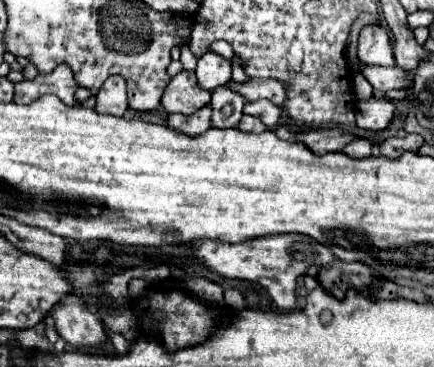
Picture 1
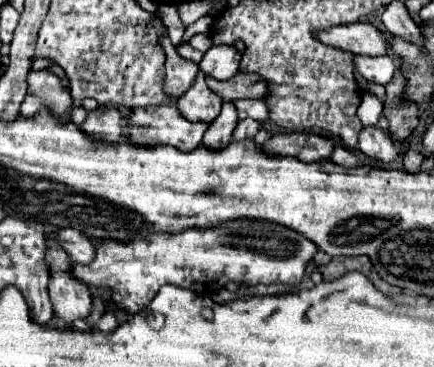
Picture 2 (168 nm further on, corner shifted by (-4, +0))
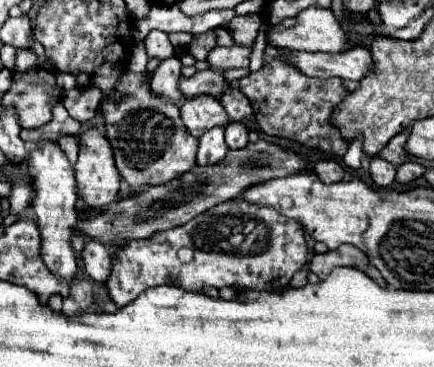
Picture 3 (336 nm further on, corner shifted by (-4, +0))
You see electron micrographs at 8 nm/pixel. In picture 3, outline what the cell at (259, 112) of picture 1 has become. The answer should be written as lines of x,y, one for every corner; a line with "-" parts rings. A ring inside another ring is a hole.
231,88
229,92
225,92
225,96
221,96
221,104
227,110
229,120
245,120
253,116
253,106
239,88

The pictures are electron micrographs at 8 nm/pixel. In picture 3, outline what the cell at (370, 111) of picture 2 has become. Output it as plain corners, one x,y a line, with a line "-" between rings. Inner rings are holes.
357,136
357,138
351,142
347,154
343,156
343,162
345,162
349,168
357,170
357,168
361,166
361,158
363,158
363,136

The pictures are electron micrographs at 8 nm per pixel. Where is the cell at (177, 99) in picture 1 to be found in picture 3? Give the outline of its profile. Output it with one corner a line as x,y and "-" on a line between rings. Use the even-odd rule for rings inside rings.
201,94
191,100
185,100
181,104
181,118
187,130
197,138
205,134
209,128
229,122
227,112
221,106
221,102
209,94

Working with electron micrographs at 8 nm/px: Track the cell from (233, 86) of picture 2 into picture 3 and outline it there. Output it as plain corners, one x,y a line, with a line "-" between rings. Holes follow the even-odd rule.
203,70
203,72
195,72
191,78
181,78
179,88
185,94
185,98
193,98
199,94
211,94
215,98
221,98
221,94
233,88
233,84
229,84
219,72

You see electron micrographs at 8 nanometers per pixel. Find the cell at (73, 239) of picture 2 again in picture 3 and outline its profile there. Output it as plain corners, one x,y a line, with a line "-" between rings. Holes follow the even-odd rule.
95,240
85,242
85,248
81,250
81,260
85,264
87,274
93,280
105,282
105,276
109,276
109,264
111,264
111,250
107,246

